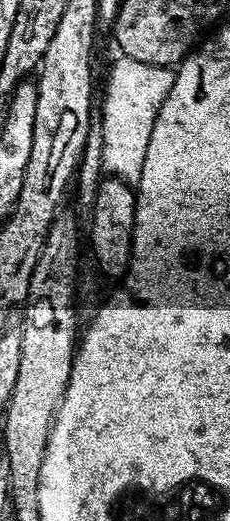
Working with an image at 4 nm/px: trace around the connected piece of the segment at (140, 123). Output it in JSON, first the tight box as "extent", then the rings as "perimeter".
{"extent":[100,57,174,185],"perimeter":[[[118,57],[118,60],[111,65],[110,76],[106,79],[106,96],[102,99],[102,118],[100,118],[104,135],[102,168],[105,174],[131,185],[138,183],[140,173],[144,169],[144,156],[148,153],[148,137],[152,137],[152,125],[160,113],[160,105],[164,105],[172,89],[173,80],[174,71],[169,67],[144,65],[140,61],[132,61],[125,57]]]}

